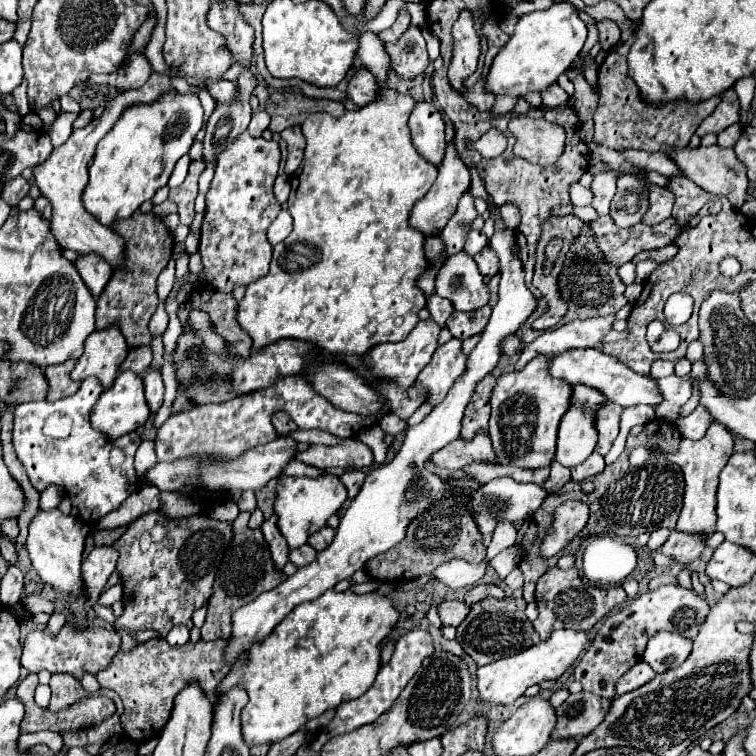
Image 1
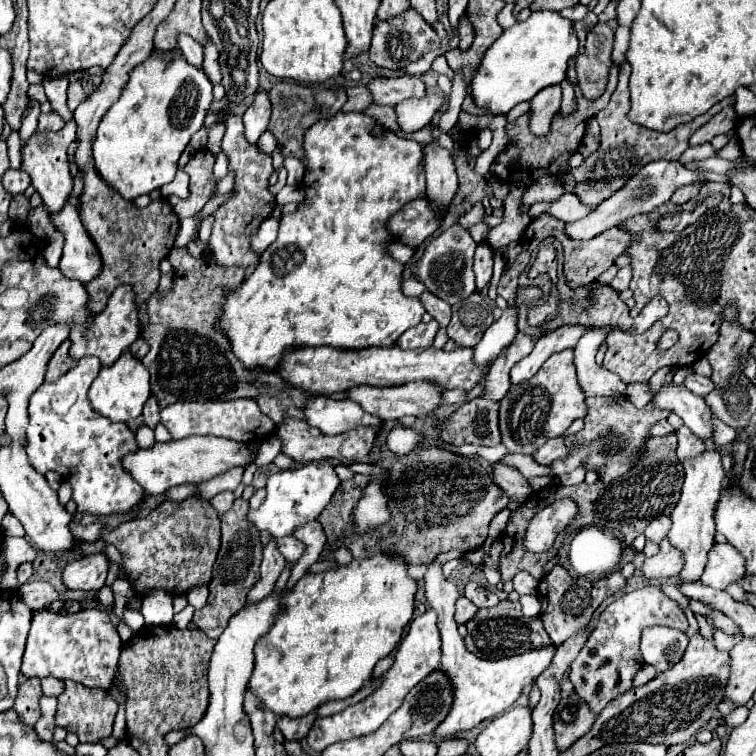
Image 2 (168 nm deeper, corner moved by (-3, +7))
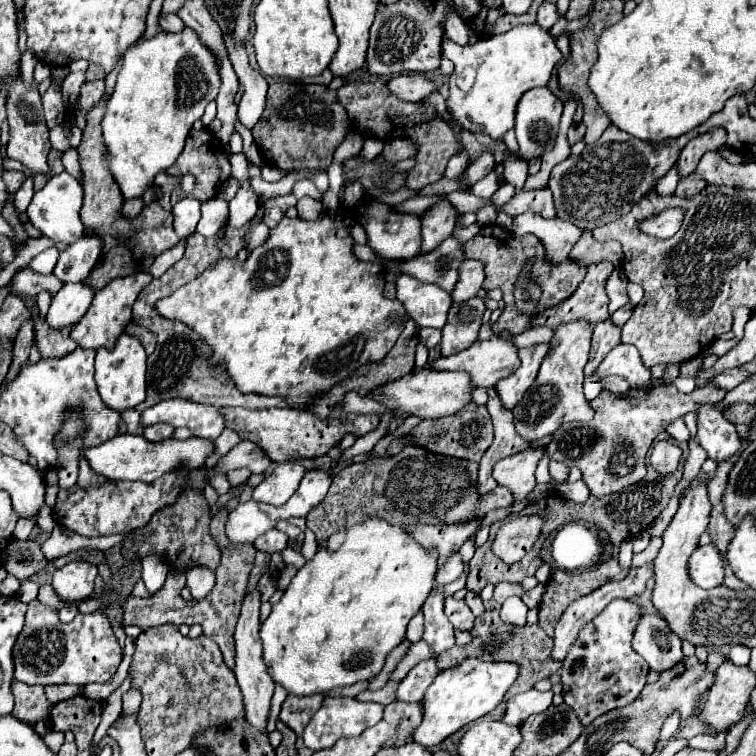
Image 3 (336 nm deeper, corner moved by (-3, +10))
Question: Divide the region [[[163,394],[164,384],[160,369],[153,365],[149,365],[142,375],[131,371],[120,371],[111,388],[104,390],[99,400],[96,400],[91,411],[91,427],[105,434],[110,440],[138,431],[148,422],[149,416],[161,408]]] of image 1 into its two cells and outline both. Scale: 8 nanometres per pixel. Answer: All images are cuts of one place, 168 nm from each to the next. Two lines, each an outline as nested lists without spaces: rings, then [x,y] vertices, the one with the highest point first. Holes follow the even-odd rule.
[[[149,365],[142,373],[142,380],[147,404],[149,404],[152,413],[156,413],[161,408],[164,398],[164,384],[160,369]]]
[[[120,371],[111,388],[101,393],[99,400],[91,411],[91,427],[105,434],[110,440],[115,440],[129,432],[138,431],[148,422],[152,410],[147,404],[144,393],[142,375],[131,371]]]

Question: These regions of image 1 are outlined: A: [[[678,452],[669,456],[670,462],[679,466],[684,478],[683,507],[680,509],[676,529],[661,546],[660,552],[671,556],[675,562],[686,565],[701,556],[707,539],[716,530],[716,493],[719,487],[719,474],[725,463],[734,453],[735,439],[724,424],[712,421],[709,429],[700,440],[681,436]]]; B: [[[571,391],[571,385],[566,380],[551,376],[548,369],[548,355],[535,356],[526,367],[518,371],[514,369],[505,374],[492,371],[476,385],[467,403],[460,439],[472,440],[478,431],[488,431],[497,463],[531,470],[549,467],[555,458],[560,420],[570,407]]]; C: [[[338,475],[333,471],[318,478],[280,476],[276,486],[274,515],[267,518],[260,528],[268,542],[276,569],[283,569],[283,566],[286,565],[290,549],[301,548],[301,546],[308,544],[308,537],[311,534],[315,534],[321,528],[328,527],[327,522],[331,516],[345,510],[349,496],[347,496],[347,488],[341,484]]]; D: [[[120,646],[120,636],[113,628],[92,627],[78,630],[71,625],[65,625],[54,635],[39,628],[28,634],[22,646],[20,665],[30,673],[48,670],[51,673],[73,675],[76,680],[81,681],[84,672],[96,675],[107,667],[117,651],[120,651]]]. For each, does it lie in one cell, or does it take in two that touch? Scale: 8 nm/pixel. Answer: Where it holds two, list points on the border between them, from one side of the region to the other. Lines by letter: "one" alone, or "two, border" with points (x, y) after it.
A: two, border (676, 529), (696, 534), (710, 533)
B: two, border (497, 374), (489, 396), (488, 430)
C: two, border (275, 514), (275, 524), (290, 548)
D: one

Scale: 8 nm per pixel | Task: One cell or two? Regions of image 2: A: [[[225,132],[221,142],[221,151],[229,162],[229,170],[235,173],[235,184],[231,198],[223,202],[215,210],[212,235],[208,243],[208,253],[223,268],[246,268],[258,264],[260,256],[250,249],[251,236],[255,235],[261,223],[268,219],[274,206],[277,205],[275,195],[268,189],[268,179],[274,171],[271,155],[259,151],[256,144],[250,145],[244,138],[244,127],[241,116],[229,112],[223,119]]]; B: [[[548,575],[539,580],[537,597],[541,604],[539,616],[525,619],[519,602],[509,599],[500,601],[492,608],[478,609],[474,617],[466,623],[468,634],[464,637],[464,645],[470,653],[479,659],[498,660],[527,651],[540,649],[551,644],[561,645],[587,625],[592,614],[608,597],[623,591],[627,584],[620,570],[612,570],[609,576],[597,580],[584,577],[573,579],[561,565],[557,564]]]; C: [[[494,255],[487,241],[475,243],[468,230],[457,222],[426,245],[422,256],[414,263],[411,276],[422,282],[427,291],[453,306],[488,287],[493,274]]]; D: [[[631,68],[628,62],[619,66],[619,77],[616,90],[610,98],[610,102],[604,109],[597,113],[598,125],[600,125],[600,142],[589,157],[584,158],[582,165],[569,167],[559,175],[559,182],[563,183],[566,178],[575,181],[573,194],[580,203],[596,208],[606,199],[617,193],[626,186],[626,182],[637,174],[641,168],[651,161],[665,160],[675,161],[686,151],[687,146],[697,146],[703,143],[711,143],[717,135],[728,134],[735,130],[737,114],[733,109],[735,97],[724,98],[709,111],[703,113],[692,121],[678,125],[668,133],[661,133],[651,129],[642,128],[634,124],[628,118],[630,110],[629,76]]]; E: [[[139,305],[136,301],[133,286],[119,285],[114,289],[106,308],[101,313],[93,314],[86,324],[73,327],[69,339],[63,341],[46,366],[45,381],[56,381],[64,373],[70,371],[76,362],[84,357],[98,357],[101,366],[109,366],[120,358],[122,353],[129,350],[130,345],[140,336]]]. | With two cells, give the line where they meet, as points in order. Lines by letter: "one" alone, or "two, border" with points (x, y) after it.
A: one
B: two, border (539, 616), (544, 630), (552, 643)
C: two, border (477, 244), (472, 262), (475, 291)
D: two, border (732, 106), (724, 106), (700, 126), (689, 137), (689, 145)
E: two, border (69, 337), (70, 346), (68, 353), (75, 362)

